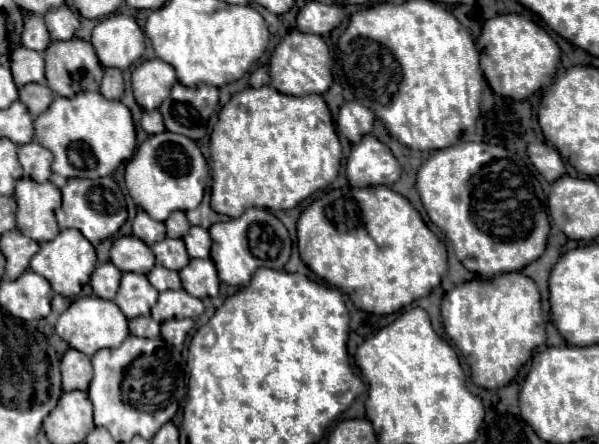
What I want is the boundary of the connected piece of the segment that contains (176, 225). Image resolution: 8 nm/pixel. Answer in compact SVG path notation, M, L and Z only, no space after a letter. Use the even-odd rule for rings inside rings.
M173 212L165 220L165 226L167 226L167 236L169 238L183 238L189 232L189 228L191 228L185 212Z

